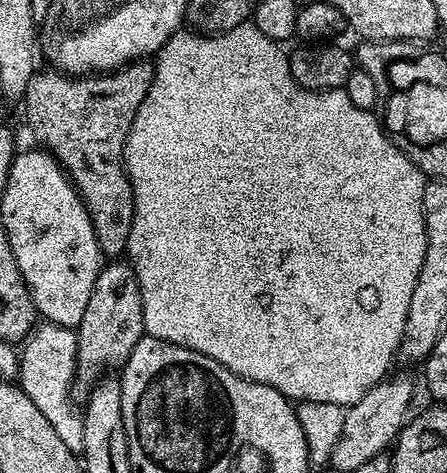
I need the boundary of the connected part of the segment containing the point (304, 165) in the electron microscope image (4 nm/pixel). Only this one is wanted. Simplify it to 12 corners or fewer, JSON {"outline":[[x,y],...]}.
{"outline":[[254,22],[123,150],[143,330],[286,399],[396,362],[425,176]]}

